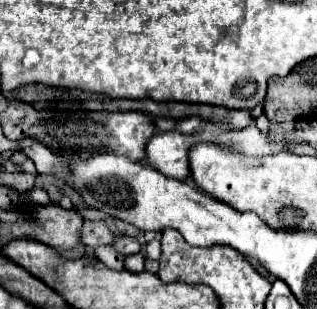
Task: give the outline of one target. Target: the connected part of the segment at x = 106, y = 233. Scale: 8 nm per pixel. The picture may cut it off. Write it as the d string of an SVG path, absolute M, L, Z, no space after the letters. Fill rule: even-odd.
M85 221L81 231L81 241L89 247L101 247L101 245L113 245L115 231L105 221Z

